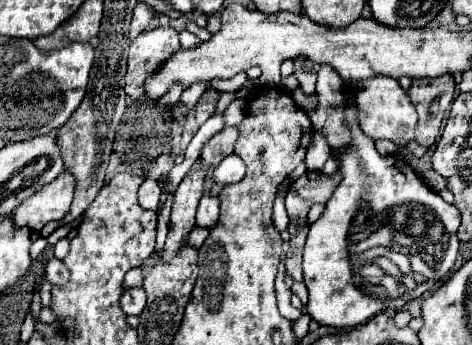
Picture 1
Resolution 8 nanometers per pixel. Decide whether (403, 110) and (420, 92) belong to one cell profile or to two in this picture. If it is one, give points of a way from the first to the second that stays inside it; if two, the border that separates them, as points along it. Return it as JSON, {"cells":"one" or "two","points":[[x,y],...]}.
{"cells":"two","points":[[407,92],[409,94],[409,97],[412,99],[413,105],[416,107],[418,117],[415,140]]}

